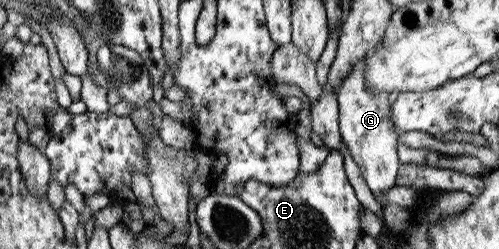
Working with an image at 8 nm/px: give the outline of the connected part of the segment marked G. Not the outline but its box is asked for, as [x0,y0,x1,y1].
[337,56,401,198]

